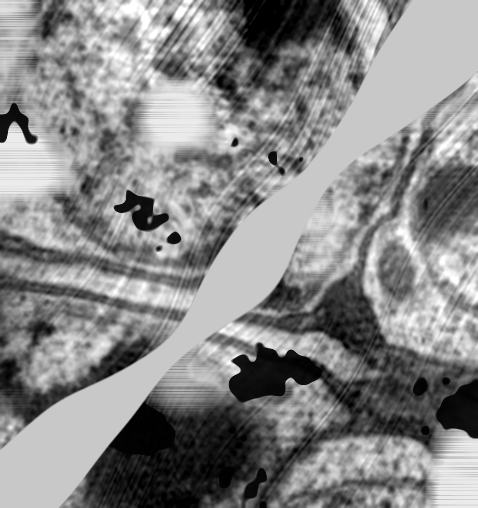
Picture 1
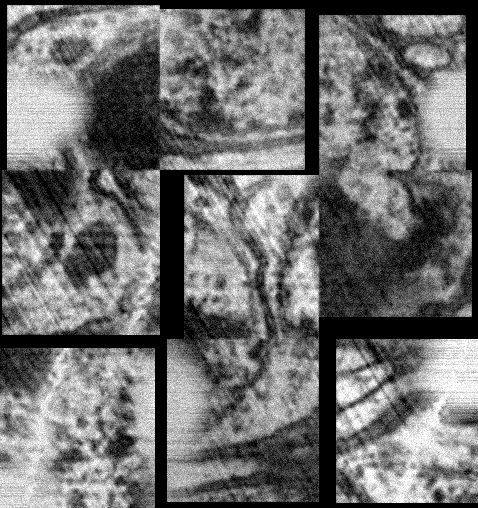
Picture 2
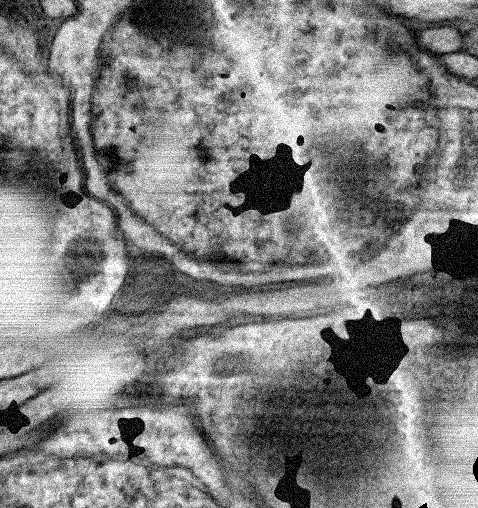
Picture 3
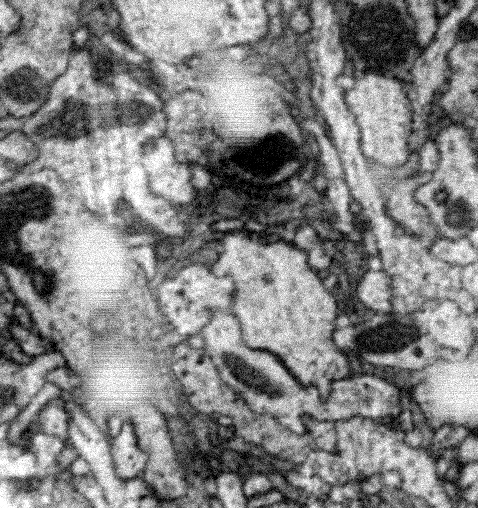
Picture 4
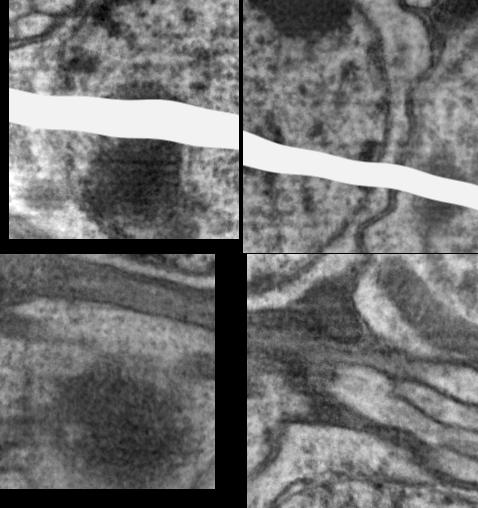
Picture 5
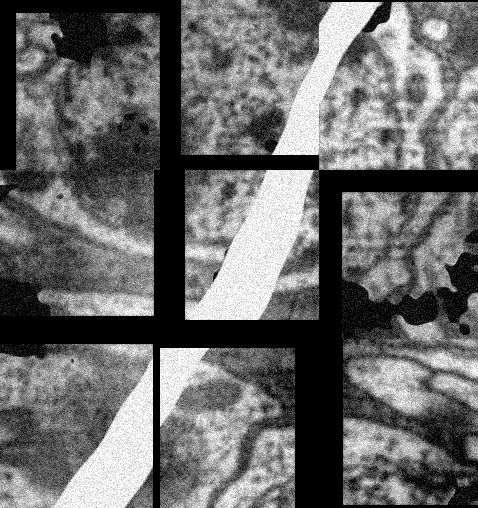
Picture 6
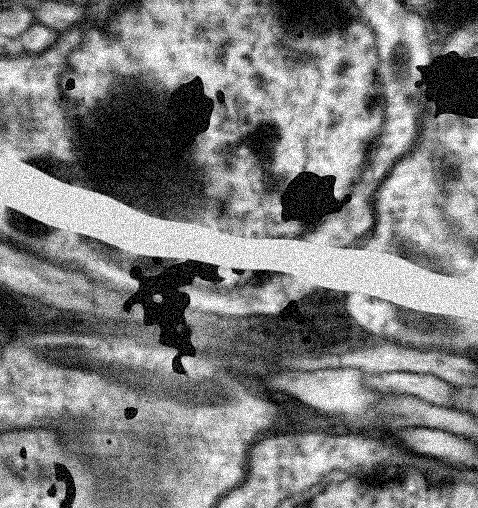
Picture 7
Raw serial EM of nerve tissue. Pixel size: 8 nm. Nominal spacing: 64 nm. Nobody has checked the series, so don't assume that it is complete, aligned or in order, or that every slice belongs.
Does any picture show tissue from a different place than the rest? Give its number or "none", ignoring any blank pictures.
4

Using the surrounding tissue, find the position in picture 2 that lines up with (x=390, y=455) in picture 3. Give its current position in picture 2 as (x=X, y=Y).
(x=381, y=285)

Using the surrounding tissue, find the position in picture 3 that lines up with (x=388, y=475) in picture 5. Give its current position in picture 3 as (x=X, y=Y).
(x=90, y=450)

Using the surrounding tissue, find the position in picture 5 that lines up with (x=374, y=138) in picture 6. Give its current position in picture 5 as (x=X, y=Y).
(x=361, y=111)

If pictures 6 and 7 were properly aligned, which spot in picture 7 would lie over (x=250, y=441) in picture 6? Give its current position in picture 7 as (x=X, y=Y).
(x=257, y=451)

